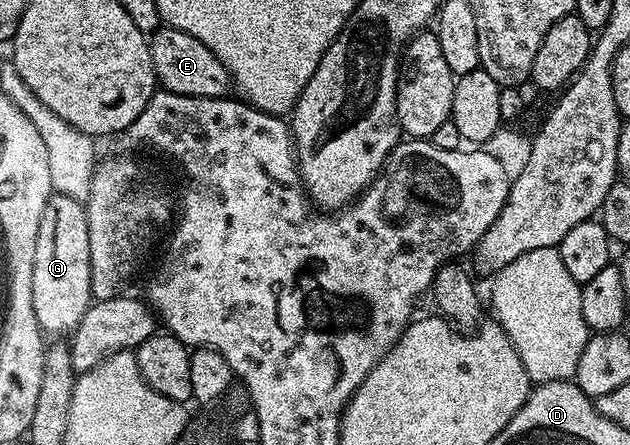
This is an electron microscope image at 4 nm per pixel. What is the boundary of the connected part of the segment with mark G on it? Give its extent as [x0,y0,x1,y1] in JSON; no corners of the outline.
[32,195,91,339]

